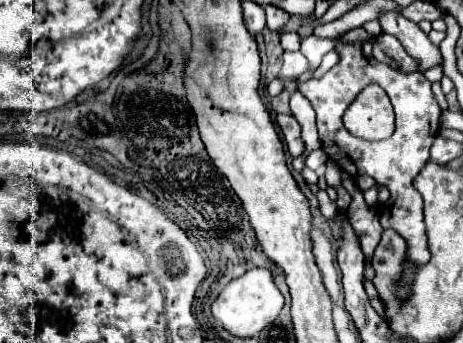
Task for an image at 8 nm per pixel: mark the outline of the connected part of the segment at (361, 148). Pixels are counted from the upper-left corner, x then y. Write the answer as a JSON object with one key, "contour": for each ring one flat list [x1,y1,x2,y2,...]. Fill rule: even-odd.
{"contour":[[370,40,338,44,336,50,338,54,342,54,342,62,338,62,338,66,328,70,322,78,310,78,304,84,298,84,298,90,312,102,312,108,316,110,316,126,318,126,322,150,328,154,328,158,332,158,350,176,368,174,378,184,390,190,390,200,386,202,380,214,380,224,382,228,396,230,408,244,402,276,398,278,396,284,396,298,404,304,410,300,410,282,414,280,416,270,426,262,430,262,430,250,428,250,426,226,422,214,422,198,418,190,412,186,412,180,430,160,430,146,440,130,438,120,442,110,424,74,400,72,382,62,368,60,366,56,370,56],[370,84,378,84,380,88,386,90,396,112,394,134,388,140,380,140,380,142,360,140,352,136,342,124,342,114,354,102,358,92]]}

